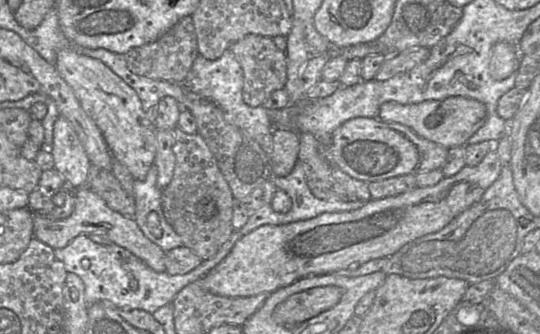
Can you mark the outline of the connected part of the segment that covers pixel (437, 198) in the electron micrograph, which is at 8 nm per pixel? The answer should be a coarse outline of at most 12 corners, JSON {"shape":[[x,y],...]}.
{"shape":[[494,145],[436,185],[261,226],[203,277],[271,294],[390,257],[477,203]]}

